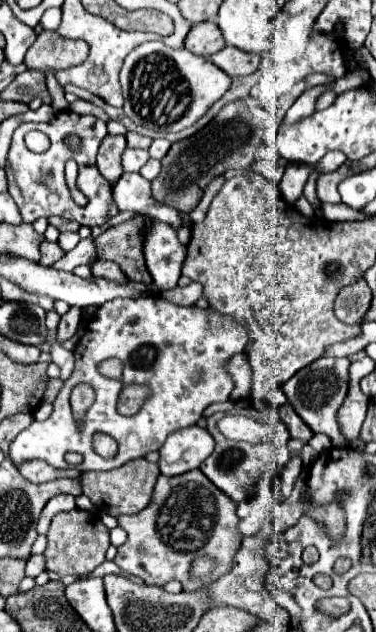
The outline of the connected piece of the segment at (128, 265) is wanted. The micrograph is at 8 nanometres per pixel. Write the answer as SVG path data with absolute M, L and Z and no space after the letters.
M137 215L135 219L115 225L103 231L99 237L93 239L97 259L115 261L129 281L151 285L151 275L143 265L143 253L139 249L139 225L143 225L145 215Z

